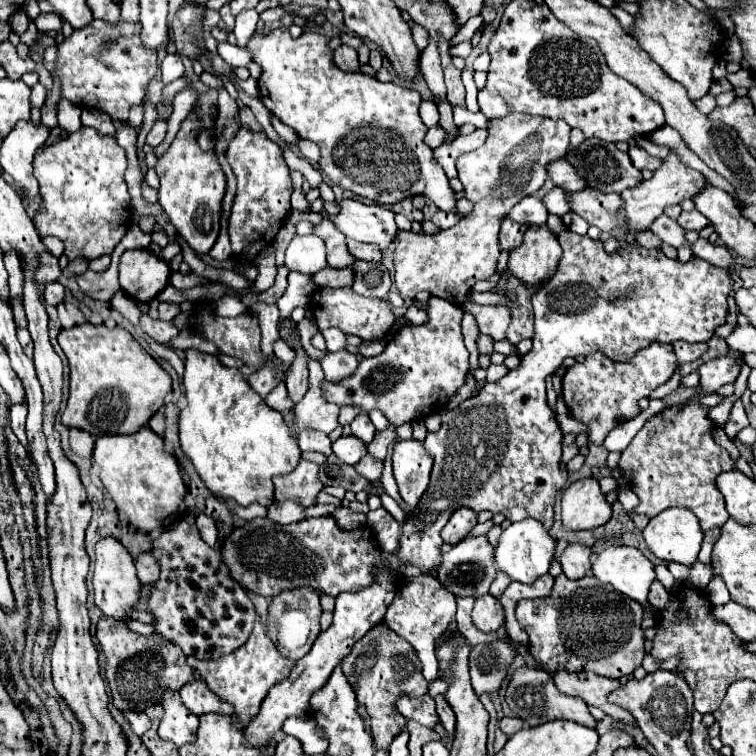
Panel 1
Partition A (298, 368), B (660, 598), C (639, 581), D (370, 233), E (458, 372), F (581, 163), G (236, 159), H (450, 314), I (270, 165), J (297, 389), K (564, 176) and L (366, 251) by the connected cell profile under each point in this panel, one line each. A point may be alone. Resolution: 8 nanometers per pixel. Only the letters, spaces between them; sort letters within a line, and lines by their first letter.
A J
B
C
D
E H
F
G I
K
L

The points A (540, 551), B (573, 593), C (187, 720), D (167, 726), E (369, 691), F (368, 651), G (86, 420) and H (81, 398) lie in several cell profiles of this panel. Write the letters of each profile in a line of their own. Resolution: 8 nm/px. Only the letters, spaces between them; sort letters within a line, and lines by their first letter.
A
B
C D
E F
G H

